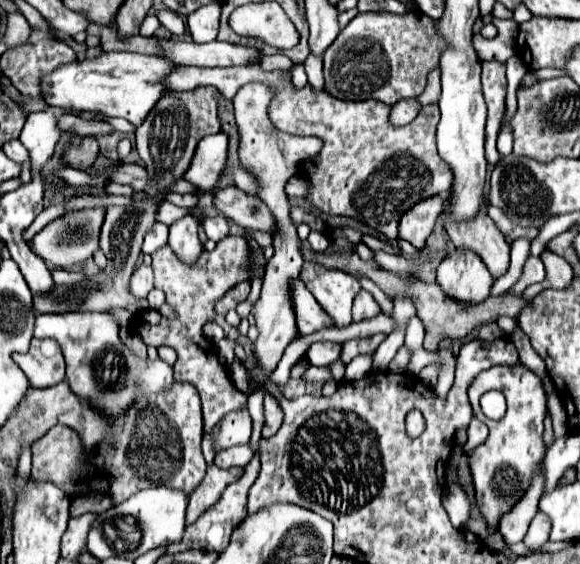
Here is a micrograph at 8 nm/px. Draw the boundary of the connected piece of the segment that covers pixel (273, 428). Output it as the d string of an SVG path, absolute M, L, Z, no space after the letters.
M265 393L265 427L263 427L263 437L265 439L273 437L279 431L281 425L283 425L283 409L281 409L279 401L273 395Z

